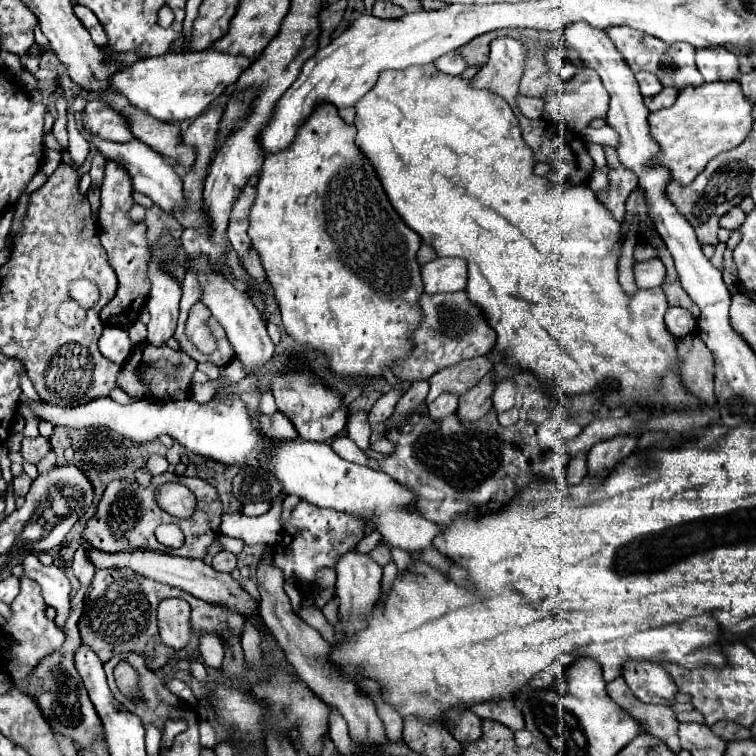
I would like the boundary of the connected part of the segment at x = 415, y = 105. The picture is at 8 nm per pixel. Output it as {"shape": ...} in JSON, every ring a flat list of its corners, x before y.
{"shape":[[413,65,403,71,383,71,375,83,375,87,355,103,355,127,357,147,371,159,381,185,385,187,385,193,389,195,391,205,401,215,401,219,421,235,423,243,431,245,439,257,461,257,469,265,469,283,467,293,469,299,483,309,483,313,489,319,489,325,497,333,497,345,495,349,505,351,507,359,505,363,515,363,525,371,531,371,541,379,549,393,565,393,565,395,577,395,577,393,591,393,599,389,601,383,615,379,619,387,611,393,605,391,603,403,609,407,627,407,641,403,643,407,649,407,657,411,657,407,673,407,673,409,695,409,703,407,693,395,687,395,683,385,679,383,679,367,677,367,677,353,675,353,675,337,667,331,663,315,667,311,667,299,661,287,637,291,633,297,627,297,617,281,617,261,621,255,621,225,615,223,613,215,599,203,597,195,585,187,585,185,551,185,545,177,537,177,533,173,533,153,523,143,519,121,513,115,511,107,505,103,503,97,495,95,487,89,473,89,469,85,469,79,451,77,441,71,437,71,433,65]]}

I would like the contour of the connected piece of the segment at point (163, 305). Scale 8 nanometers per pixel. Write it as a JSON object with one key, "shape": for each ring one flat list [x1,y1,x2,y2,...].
{"shape":[[157,259,149,261,149,279,151,279,151,295,147,301,147,309,151,313,151,321,147,323,147,343,165,345,167,339,173,337,179,313,181,285,163,271]]}

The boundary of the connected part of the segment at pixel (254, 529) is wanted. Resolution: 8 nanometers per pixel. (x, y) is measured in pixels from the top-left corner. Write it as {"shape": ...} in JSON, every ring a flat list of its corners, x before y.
{"shape":[[283,493,273,503,267,515,247,517,243,513,223,513,221,515,221,533,227,537,243,539,245,545,275,545,281,535,281,511,283,511]]}

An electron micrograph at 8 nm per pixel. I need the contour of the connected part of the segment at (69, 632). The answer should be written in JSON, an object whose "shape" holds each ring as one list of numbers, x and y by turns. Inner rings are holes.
{"shape":[[81,543,79,551,75,553,75,559,73,559,73,573,75,577,81,581,81,589,77,591,77,595,71,599,71,615,65,623,65,643,59,651,53,651,51,655,47,655,47,659,41,659,35,669,31,671,31,679,27,683,27,695,35,697,35,703,37,707,43,711,43,717,47,719,47,723,51,725,51,729,59,735,65,735,69,737,71,741,75,743,81,743,81,747,91,747,95,737,103,735,103,727,101,727,101,719,97,717,93,705,89,703,89,697,87,697,87,691,85,691,85,685,83,681,79,679,79,673,75,669,75,647,81,645,81,639,79,639,79,631,77,631,77,621,81,617,81,611,83,611,83,599,85,599,85,593,89,589,89,583,93,579,93,573,95,573,95,567,93,563,89,561,87,557,87,543]]}

